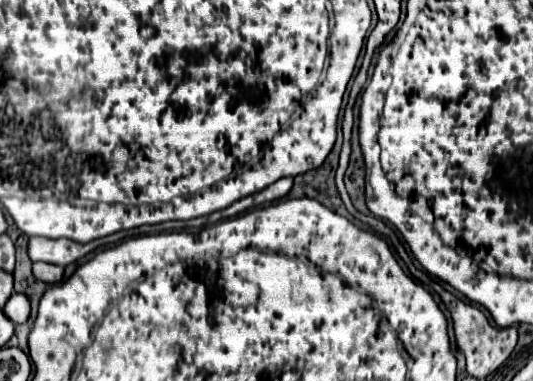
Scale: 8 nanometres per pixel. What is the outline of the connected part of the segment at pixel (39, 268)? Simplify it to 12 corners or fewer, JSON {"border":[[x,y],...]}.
{"border":[[34,263],[34,277],[44,283],[60,283],[64,267]]}

